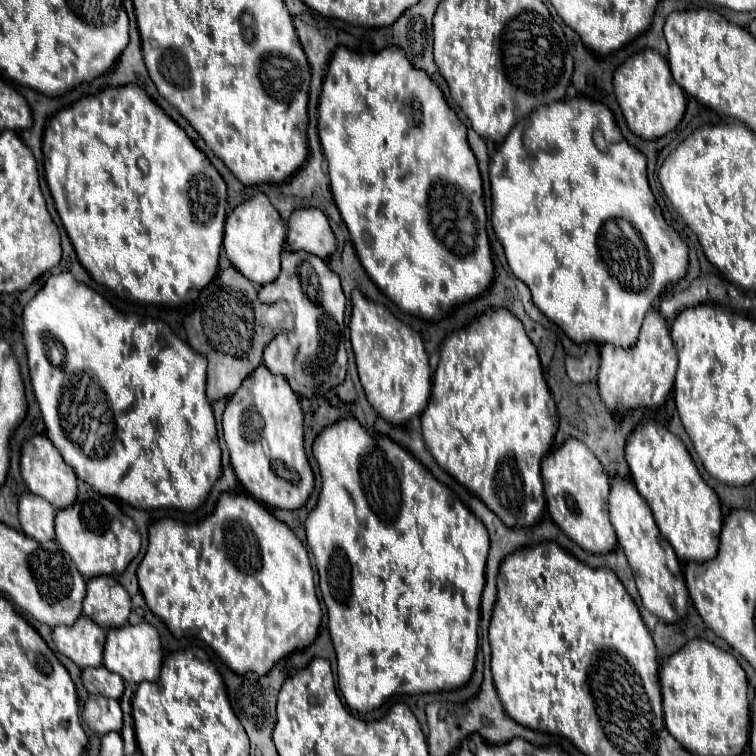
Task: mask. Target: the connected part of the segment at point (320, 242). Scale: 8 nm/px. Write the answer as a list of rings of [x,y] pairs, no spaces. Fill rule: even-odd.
[[[295,209],[287,223],[287,247],[291,251],[307,251],[321,259],[329,259],[337,241],[331,231],[331,225],[321,209]]]

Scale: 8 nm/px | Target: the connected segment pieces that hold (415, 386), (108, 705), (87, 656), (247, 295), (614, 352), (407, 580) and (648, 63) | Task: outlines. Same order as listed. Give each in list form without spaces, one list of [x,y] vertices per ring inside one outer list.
[[[353,291],[349,331],[359,381],[369,405],[377,411],[377,415],[393,425],[403,425],[415,415],[421,415],[431,395],[431,367],[419,333],[393,317],[385,305],[363,297],[361,291]]]
[[[89,695],[83,707],[85,725],[97,735],[105,735],[111,731],[121,731],[123,715],[117,699],[107,699],[101,695]]]
[[[81,615],[71,627],[55,627],[53,641],[59,653],[69,657],[81,669],[99,667],[103,661],[105,629],[93,623],[87,615]]]
[[[225,267],[217,273],[213,283],[199,295],[195,311],[185,317],[187,341],[199,355],[207,359],[209,365],[209,401],[231,397],[241,387],[243,379],[261,365],[263,349],[275,337],[275,333],[265,325],[265,311],[267,305],[259,301],[257,287],[251,285],[251,281],[247,281],[237,269]]]
[[[651,309],[643,319],[641,333],[633,349],[625,351],[609,343],[601,347],[601,367],[597,381],[601,401],[617,419],[625,417],[627,411],[639,407],[659,409],[663,407],[667,395],[673,389],[675,371],[677,371],[677,353],[669,335],[669,327],[665,319],[657,313],[657,309]]]
[[[341,419],[335,425],[323,429],[323,433],[313,443],[313,455],[319,463],[323,489],[319,495],[317,507],[309,513],[305,521],[307,543],[315,555],[319,569],[319,587],[329,615],[329,633],[337,653],[337,683],[339,691],[345,697],[349,709],[359,713],[369,713],[385,703],[391,695],[415,695],[415,693],[433,693],[433,691],[451,691],[467,685],[475,671],[477,661],[477,629],[479,629],[479,609],[481,593],[485,587],[485,559],[489,553],[489,537],[483,523],[463,505],[449,503],[449,489],[439,483],[413,455],[387,437],[371,437],[357,419]]]
[[[653,49],[629,57],[613,75],[615,97],[629,129],[641,139],[659,139],[671,133],[683,119],[687,101],[683,89],[673,81],[667,61]]]

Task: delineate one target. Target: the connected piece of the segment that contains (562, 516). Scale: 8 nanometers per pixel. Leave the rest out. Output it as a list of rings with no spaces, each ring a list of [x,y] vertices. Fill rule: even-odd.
[[[567,439],[541,463],[547,507],[557,527],[589,553],[611,553],[617,547],[617,535],[609,521],[609,475],[601,461],[579,439]]]

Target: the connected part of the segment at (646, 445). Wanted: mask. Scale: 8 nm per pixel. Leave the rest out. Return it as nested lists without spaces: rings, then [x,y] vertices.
[[[647,421],[629,435],[625,457],[637,491],[651,507],[659,531],[671,543],[677,557],[685,563],[711,561],[719,551],[723,525],[721,503],[715,491],[701,479],[683,441],[655,421]]]

